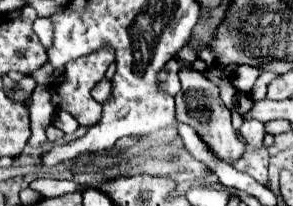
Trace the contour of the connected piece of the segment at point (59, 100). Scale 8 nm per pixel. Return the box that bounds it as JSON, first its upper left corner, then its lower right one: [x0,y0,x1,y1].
[49,48,115,126]

